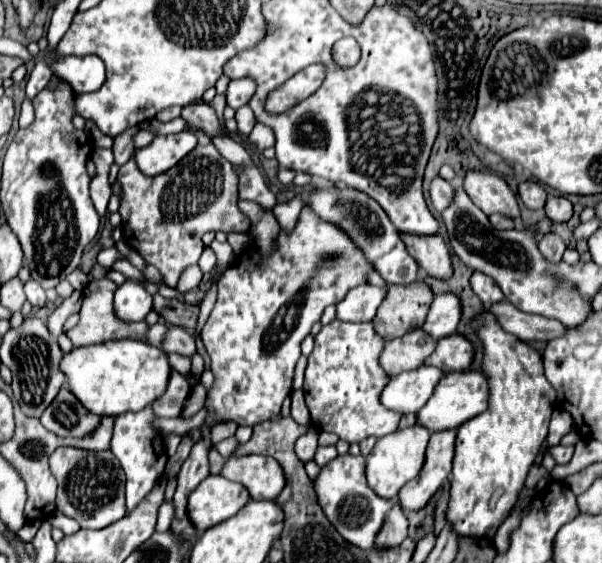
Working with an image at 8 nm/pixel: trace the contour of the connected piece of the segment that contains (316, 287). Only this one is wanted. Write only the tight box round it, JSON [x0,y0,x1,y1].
[170,208,372,540]

